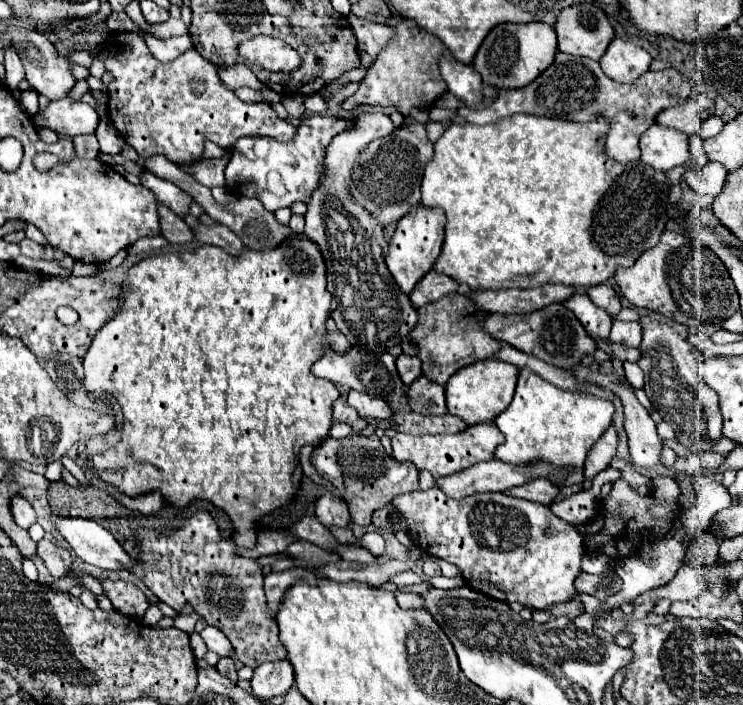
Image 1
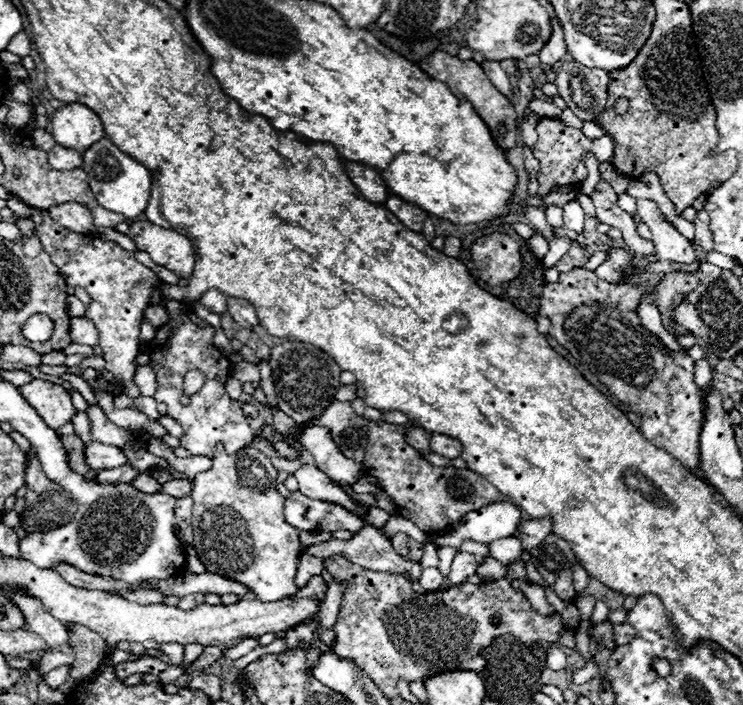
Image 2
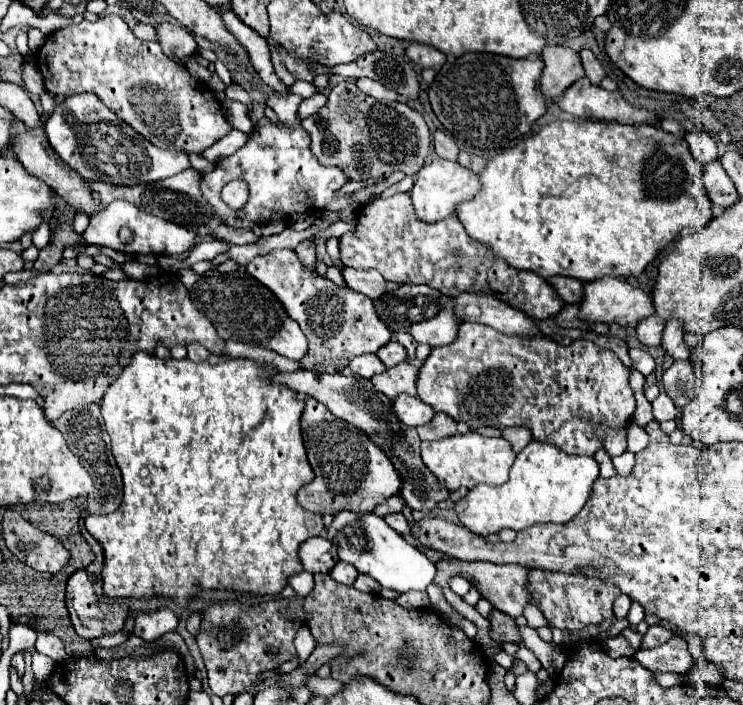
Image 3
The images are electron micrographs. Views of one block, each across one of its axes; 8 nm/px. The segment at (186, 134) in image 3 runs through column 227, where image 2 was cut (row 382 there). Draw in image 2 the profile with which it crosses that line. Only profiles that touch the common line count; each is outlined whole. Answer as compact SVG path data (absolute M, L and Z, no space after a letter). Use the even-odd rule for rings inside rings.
M34 210L32 222L44 250L48 252L52 264L60 270L60 274L64 274L64 280L70 286L82 286L92 298L92 304L88 304L84 318L90 320L98 330L98 346L102 348L102 358L106 362L104 370L120 380L124 396L138 398L140 390L134 384L134 374L138 368L136 356L140 350L140 322L144 310L150 304L154 288L160 286L160 278L150 268L136 262L134 254L126 252L118 244L104 242L96 236L92 236L90 240L84 234L72 234L70 230L56 226L46 210Z

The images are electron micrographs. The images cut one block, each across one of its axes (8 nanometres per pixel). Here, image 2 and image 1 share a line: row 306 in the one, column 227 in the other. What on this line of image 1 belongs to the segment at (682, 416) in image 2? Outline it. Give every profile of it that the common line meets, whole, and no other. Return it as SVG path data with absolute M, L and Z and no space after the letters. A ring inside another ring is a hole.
M196 512L184 520L184 528L170 534L138 530L138 544L142 552L132 572L158 600L176 612L190 604L200 618L228 636L238 660L252 670L266 660L286 658L286 648L278 640L276 616L270 616L264 600L262 566L256 560L236 556L236 544L220 538L216 522L208 512Z

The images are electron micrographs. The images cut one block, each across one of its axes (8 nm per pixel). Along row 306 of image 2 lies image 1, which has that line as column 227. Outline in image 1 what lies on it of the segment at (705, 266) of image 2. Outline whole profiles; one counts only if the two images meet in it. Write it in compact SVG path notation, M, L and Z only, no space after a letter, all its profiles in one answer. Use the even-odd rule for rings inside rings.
M220 658L220 662L218 662L218 666L216 666L216 668L218 668L220 672L224 672L224 676L228 676L232 682L236 682L236 680L238 680L232 658Z

